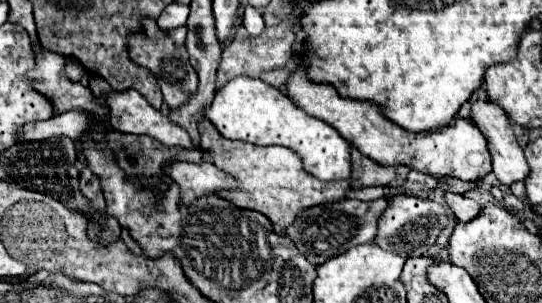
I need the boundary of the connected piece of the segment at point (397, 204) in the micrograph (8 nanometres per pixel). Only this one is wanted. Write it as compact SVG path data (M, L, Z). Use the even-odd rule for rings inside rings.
M399 193L395 197L389 197L389 209L385 211L385 217L381 219L375 243L381 249L397 253L405 259L421 257L421 255L427 255L429 247L437 241L445 225L447 225L447 211L443 205L433 203L433 201L421 201L417 197Z

